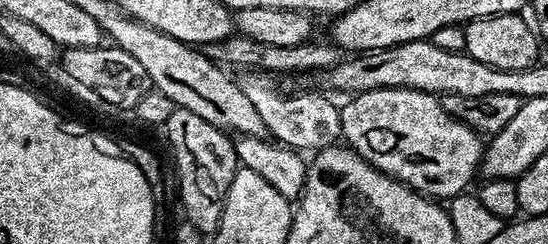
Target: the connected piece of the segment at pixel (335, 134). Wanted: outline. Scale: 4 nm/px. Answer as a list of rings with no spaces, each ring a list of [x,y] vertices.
[[[242,73],[237,76],[244,97],[252,101],[260,121],[264,121],[267,132],[277,142],[293,147],[299,153],[317,153],[325,147],[335,146],[342,139],[342,112],[339,104],[333,103],[318,91],[298,91],[295,95],[285,95],[274,88],[274,83],[266,73]]]

